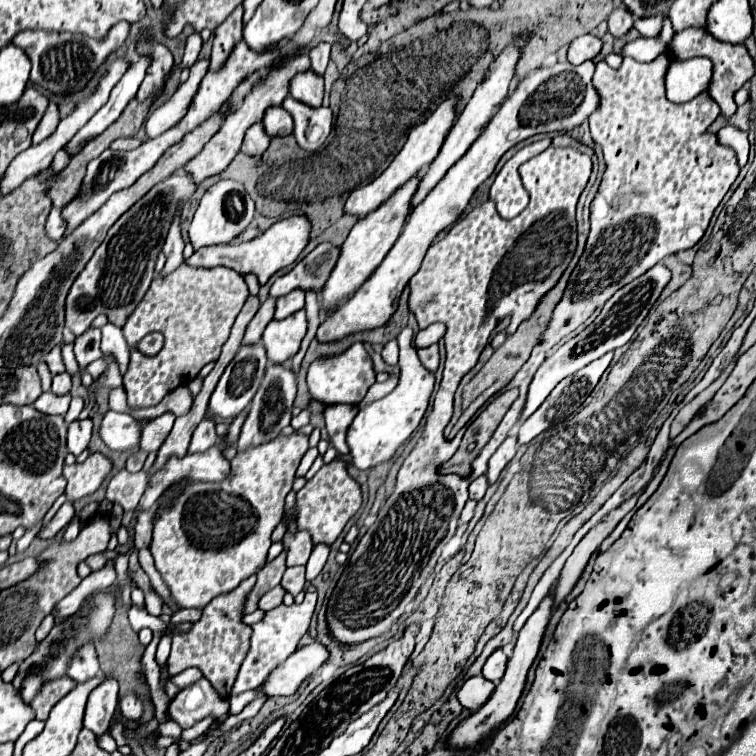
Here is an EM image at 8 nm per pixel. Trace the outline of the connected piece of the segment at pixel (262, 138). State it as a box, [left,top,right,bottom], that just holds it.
[241,122,269,156]

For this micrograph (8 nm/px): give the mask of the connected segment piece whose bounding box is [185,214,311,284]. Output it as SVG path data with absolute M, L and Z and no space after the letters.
M305 214L301 216L289 216L279 222L275 222L269 230L263 234L255 236L249 242L241 244L217 244L217 246L207 246L199 248L193 252L191 258L185 260L185 264L195 266L195 268L215 268L215 266L227 266L233 268L241 274L245 272L255 272L259 276L259 284L265 284L277 270L293 264L297 256L303 252L303 248L309 244L311 238L311 222Z

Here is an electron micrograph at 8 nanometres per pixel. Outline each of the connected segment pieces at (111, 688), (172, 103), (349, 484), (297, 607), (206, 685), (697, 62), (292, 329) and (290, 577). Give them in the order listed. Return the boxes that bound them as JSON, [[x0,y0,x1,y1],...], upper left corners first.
[[85,674,119,736],[145,60,209,138],[297,460,361,544],[230,592,317,695],[169,678,229,728],[667,58,711,102],[261,310,307,362],[281,566,305,596]]

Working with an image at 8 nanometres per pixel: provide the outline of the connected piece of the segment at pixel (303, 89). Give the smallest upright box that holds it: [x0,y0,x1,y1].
[289,68,323,106]

